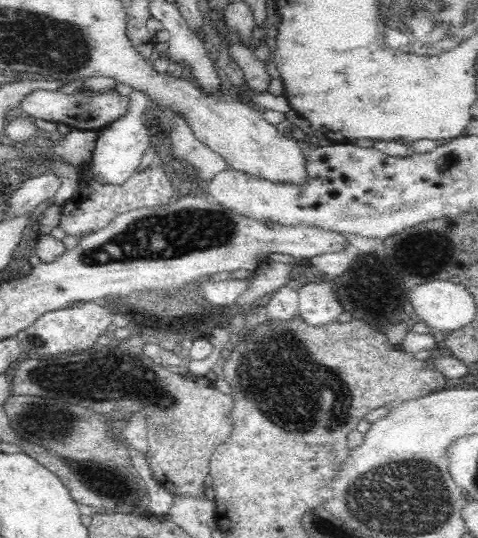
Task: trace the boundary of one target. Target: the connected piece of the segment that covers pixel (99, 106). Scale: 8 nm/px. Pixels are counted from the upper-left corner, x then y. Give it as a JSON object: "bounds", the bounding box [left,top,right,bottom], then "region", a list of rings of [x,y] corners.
{"bounds":[19,90,130,131],"region":[[[36,90],[34,94],[21,100],[19,108],[25,110],[28,114],[33,114],[35,118],[50,120],[52,122],[62,122],[78,130],[100,131],[105,126],[111,125],[119,118],[125,117],[129,112],[130,96],[120,96],[113,90],[102,90],[102,92],[86,92],[78,90],[76,94],[62,94],[58,91]]]}

